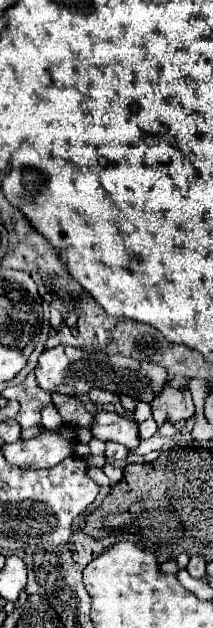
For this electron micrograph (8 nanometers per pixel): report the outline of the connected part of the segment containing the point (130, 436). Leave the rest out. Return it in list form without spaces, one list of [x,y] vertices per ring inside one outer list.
[[[95,411],[89,431],[99,441],[121,443],[121,445],[125,445],[129,449],[139,445],[137,423],[117,415],[115,411]]]

